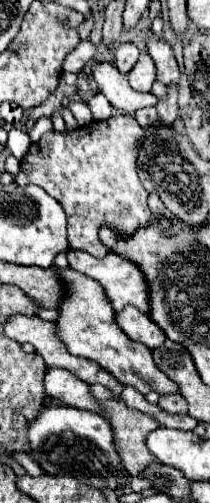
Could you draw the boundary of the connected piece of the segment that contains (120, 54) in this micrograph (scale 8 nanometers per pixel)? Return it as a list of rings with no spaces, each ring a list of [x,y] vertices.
[[[124,43],[124,45],[120,45],[120,47],[116,49],[116,63],[114,63],[114,65],[118,67],[120,73],[128,73],[128,71],[134,67],[138,55],[140,55],[140,49],[138,49],[136,45]]]

